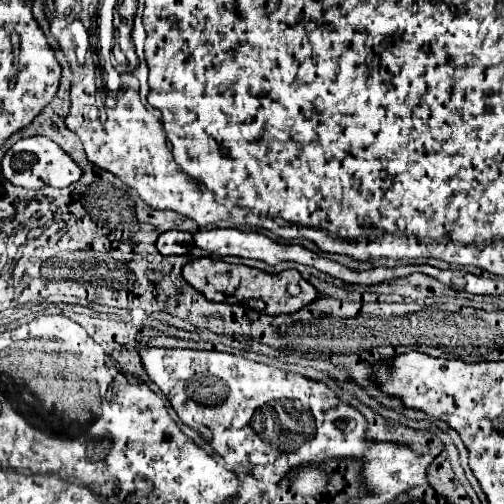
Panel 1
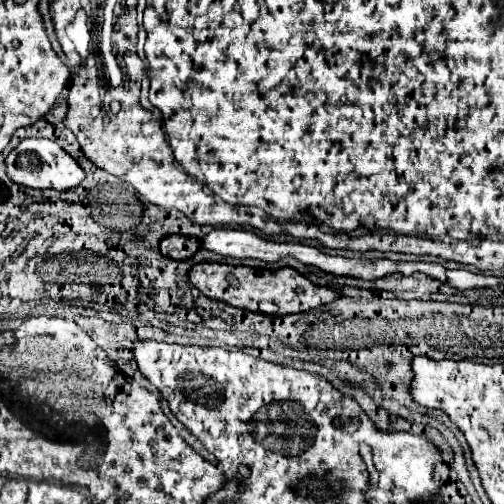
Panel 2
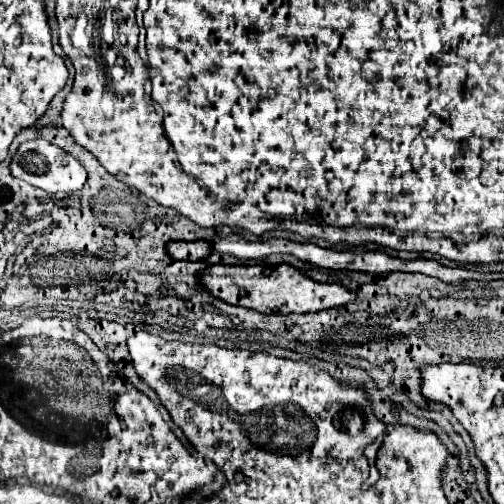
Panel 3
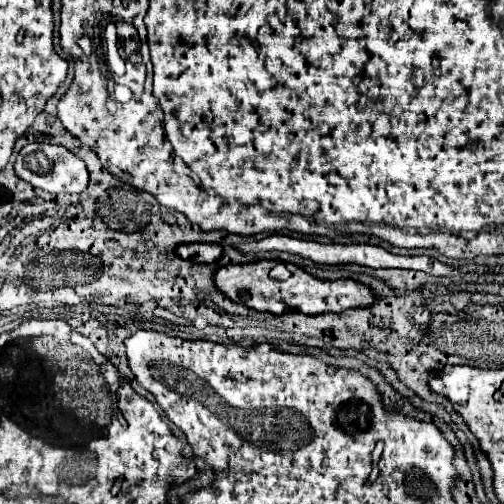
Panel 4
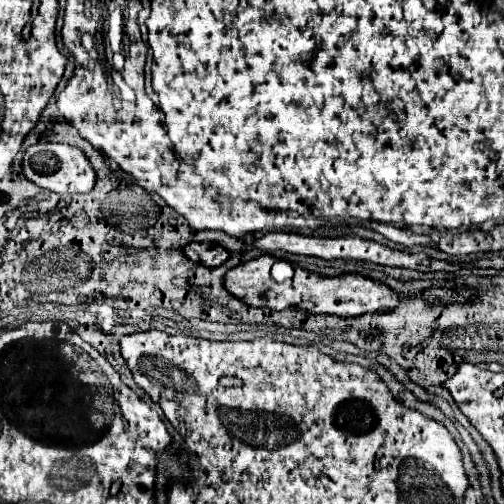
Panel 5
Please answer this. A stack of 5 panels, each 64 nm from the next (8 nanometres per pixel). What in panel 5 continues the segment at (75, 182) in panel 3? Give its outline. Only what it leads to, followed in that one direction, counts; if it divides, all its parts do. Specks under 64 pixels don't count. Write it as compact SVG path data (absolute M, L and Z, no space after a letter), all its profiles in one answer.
M34 144L24 152L22 158L22 174L40 188L52 192L90 192L96 184L96 174L90 166L90 160L84 156L82 150L68 146L68 144Z

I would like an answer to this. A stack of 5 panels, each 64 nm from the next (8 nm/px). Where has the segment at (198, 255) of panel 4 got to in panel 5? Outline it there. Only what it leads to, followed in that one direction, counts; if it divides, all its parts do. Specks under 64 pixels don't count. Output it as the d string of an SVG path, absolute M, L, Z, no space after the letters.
M192 242L188 246L184 246L184 256L190 258L192 262L198 262L202 266L214 268L224 264L230 258L230 252L224 250L220 244L200 244L200 242Z

